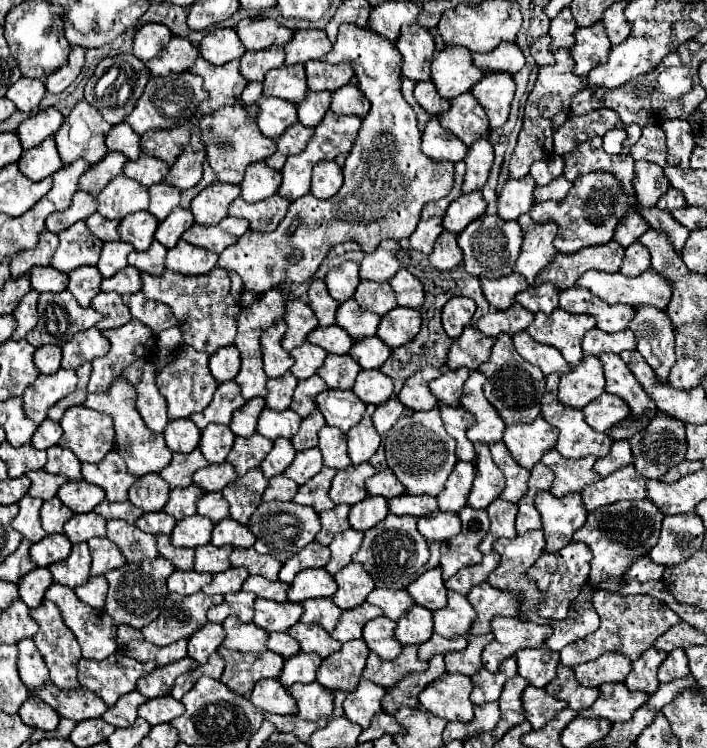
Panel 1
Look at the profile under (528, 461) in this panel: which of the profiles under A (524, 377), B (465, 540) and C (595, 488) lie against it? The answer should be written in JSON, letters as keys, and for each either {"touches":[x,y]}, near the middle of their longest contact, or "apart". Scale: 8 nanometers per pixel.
{"A":{"touches":[524,423]},"B":"apart","C":"apart"}

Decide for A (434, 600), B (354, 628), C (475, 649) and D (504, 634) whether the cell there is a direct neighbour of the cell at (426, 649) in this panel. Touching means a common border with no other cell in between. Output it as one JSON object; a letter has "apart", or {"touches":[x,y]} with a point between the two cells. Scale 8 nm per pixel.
{"A":"apart","B":"apart","C":{"touches":[461,650]},"D":"apart"}

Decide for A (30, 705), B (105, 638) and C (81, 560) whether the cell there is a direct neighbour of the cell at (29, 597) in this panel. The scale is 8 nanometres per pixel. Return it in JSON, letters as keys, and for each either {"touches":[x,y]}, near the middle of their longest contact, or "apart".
{"A":"apart","B":{"touches":[47,590]},"C":{"touches":[51,574]}}

